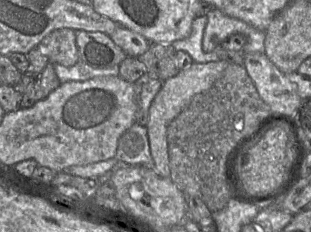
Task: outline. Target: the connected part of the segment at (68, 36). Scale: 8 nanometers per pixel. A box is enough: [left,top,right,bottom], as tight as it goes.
[40,28,79,67]

